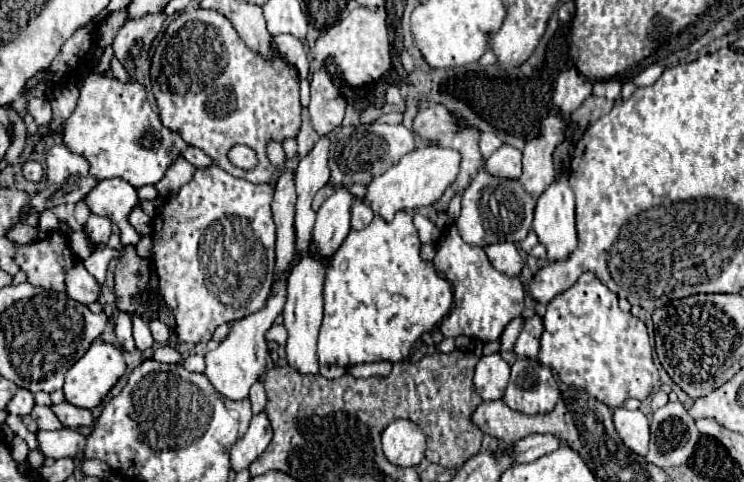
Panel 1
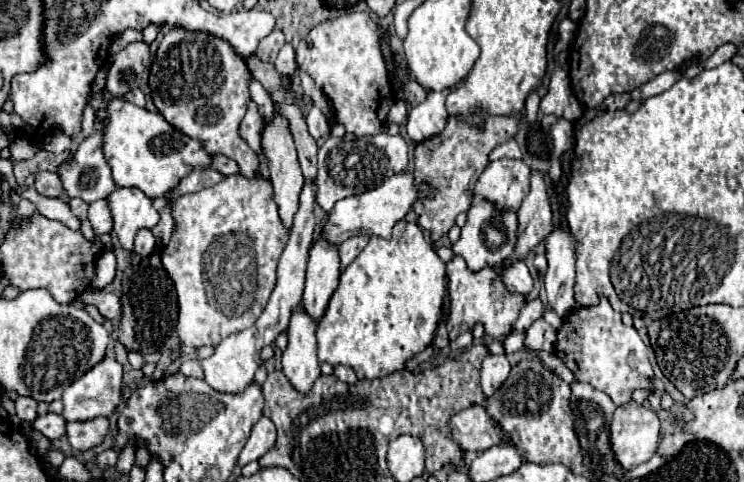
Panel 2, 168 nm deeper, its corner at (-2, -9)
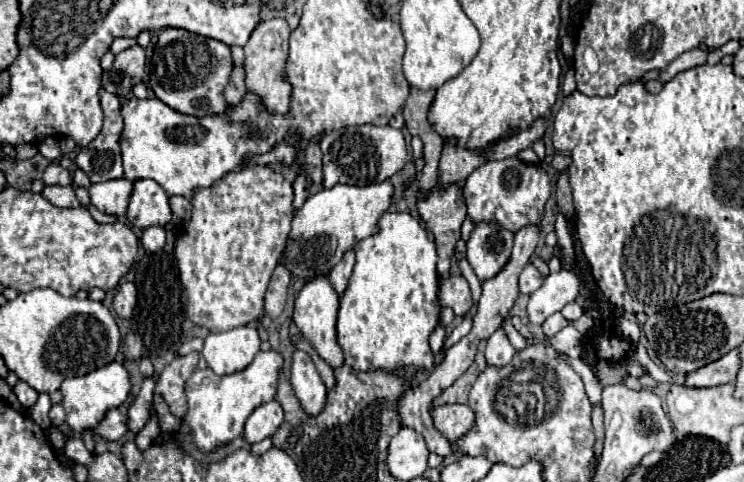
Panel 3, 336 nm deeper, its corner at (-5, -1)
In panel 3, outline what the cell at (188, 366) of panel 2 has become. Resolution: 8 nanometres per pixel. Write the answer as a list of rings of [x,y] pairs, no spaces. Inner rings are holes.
[[[190,352],[186,356],[176,358],[172,364],[168,364],[160,376],[160,380],[156,382],[154,392],[162,394],[170,406],[170,412],[178,418],[182,418],[186,414],[186,400],[178,400],[178,398],[186,398],[186,380],[192,376],[192,372],[198,366],[198,352]]]

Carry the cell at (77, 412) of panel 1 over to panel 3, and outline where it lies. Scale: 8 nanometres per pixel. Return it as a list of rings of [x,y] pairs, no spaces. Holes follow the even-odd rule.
[[[112,408],[106,414],[106,418],[98,424],[98,428],[94,432],[100,434],[102,438],[106,438],[106,440],[120,440],[128,432],[126,418],[122,418],[122,414],[120,414],[118,408]]]

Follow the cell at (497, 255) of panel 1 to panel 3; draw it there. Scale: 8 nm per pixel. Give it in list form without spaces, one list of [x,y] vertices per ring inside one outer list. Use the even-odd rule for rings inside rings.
[[[528,264],[528,266],[522,270],[522,274],[520,274],[520,292],[530,296],[530,294],[536,292],[542,284],[544,284],[542,274],[540,274],[532,264]]]

